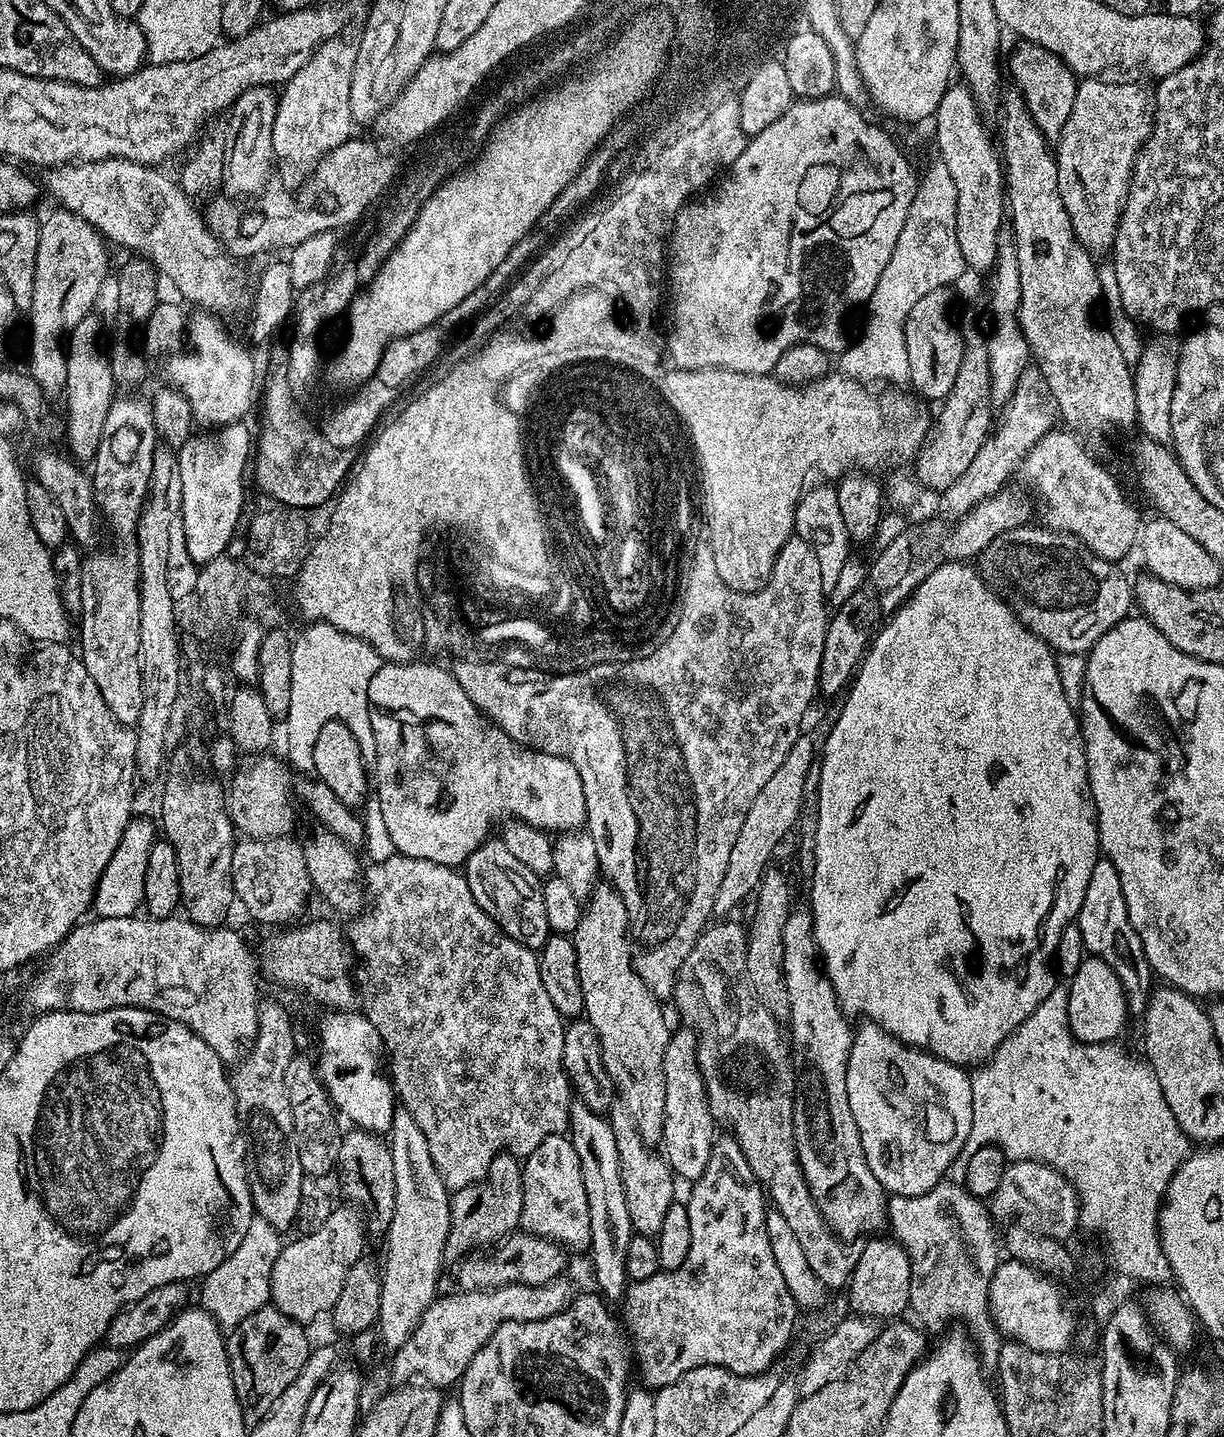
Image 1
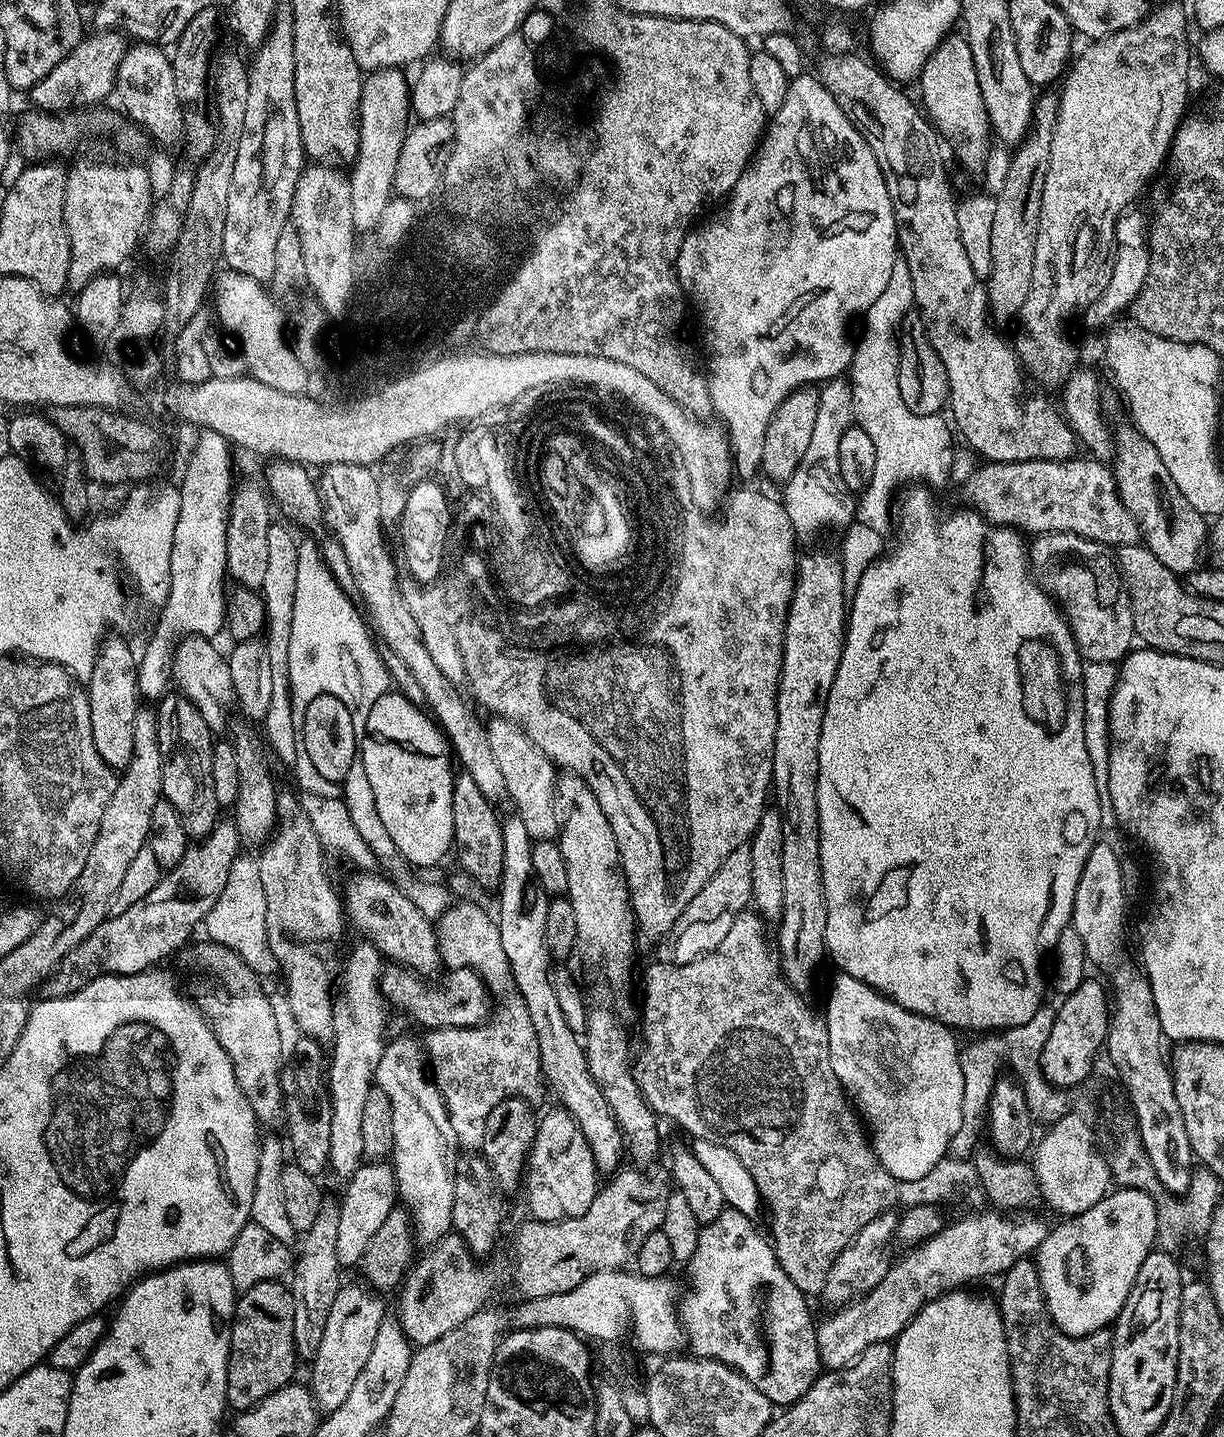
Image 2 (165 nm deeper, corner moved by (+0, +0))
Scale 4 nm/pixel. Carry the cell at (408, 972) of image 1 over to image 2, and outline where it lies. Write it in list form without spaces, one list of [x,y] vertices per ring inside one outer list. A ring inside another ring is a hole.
[[[456,902],[434,925],[441,961],[449,969],[468,968],[477,972],[494,1001],[490,1022],[474,1028],[433,1028],[422,1040],[430,1075],[446,1102],[457,1145],[461,1149],[480,1150],[484,1146],[490,1110],[494,1110],[498,1102],[510,1096],[518,1096],[533,1106],[543,1102],[546,1081],[540,1069],[538,1034],[534,1034],[534,1022],[530,1022],[526,1002],[522,1002],[522,994],[516,989],[495,919],[476,904]]]

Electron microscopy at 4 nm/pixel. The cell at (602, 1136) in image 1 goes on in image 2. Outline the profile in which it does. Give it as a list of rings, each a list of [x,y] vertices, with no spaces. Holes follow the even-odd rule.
[[[504,828],[501,838],[503,872],[498,887],[500,906],[495,921],[502,938],[502,950],[506,950],[506,962],[510,962],[510,970],[514,974],[516,989],[522,994],[522,1002],[526,1002],[530,1022],[534,1022],[534,1034],[538,1034],[540,1069],[544,1071],[545,1081],[556,1087],[559,1107],[565,1108],[574,1122],[578,1122],[578,1130],[582,1130],[582,1138],[586,1138],[586,1146],[590,1146],[590,1154],[594,1156],[597,1173],[615,1173],[621,1167],[620,1159],[626,1156],[624,1136],[602,1090],[598,1090],[598,1082],[594,1082],[590,1074],[581,1037],[570,1030],[566,1017],[562,1015],[562,1005],[554,994],[546,946],[546,915],[550,898],[534,874],[532,839],[521,828]]]

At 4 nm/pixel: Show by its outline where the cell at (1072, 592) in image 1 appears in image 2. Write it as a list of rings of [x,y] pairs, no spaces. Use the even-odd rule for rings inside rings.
[[[1046,533],[1031,541],[1028,563],[1037,586],[1062,609],[1081,657],[1111,664],[1123,661],[1133,647],[1134,618],[1113,553],[1078,534]]]

